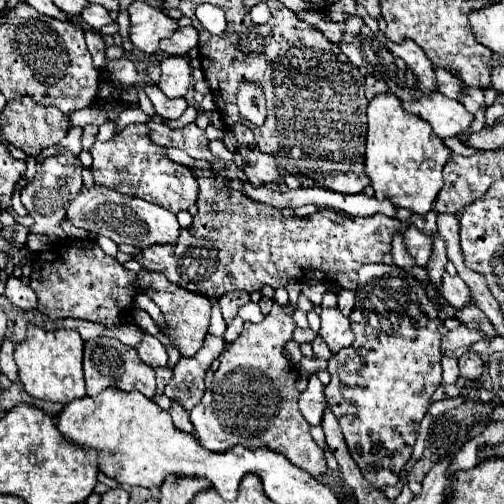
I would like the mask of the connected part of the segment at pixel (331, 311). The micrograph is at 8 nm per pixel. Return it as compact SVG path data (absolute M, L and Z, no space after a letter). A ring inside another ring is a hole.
M326 292L322 299L322 328L320 328L320 336L326 340L328 348L332 350L332 354L336 354L342 348L348 348L354 342L354 334L350 330L350 322L348 318L338 310L336 304L336 294L334 292Z

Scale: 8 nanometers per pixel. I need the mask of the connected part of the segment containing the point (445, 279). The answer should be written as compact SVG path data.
M444 272L442 276L442 284L440 284L440 290L438 290L444 300L448 300L448 304L460 308L460 304L470 304L470 294L468 294L468 286L464 284L462 278L458 276L450 276L448 272Z

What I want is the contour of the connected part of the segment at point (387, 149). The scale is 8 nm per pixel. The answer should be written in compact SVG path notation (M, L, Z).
M380 94L368 104L368 136L364 154L364 172L370 178L378 200L390 198L396 207L426 216L444 186L442 168L450 148L432 132L432 126L418 116L404 112L394 94Z

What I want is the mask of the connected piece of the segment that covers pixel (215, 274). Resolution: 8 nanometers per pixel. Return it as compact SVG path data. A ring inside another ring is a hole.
M190 166L190 172L198 180L198 214L192 218L192 226L180 230L176 244L154 244L152 248L142 248L134 260L142 268L160 272L168 280L176 280L182 288L208 298L220 298L230 290L246 290L252 294L260 292L264 284L280 288L292 278L300 282L328 280L346 290L354 290L358 268L362 264L380 264L390 252L394 234L408 228L408 224L384 214L358 218L328 208L304 218L284 216L268 204L244 198L238 190L228 186L218 188L212 170Z

